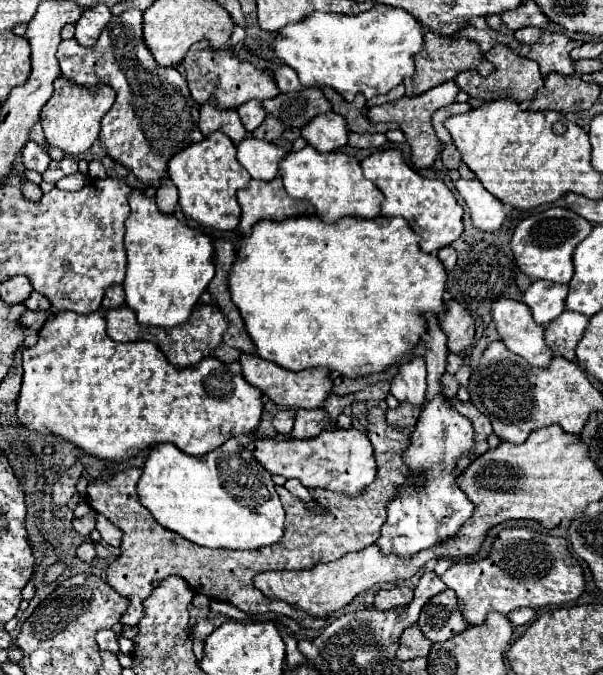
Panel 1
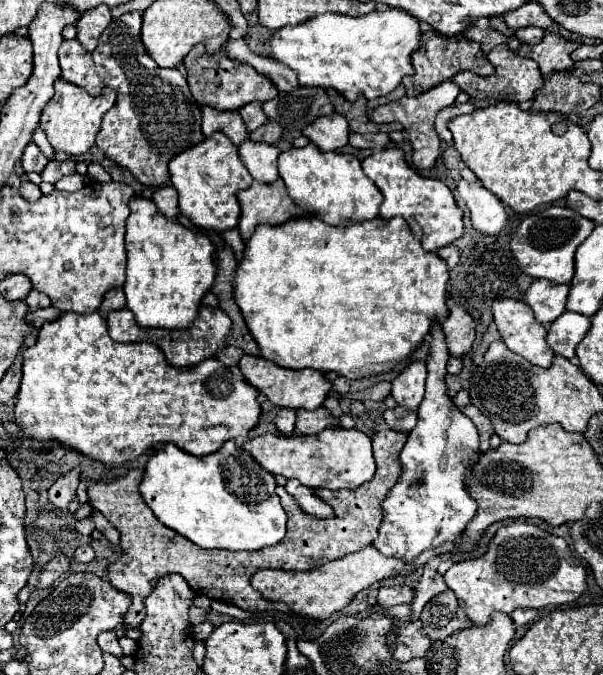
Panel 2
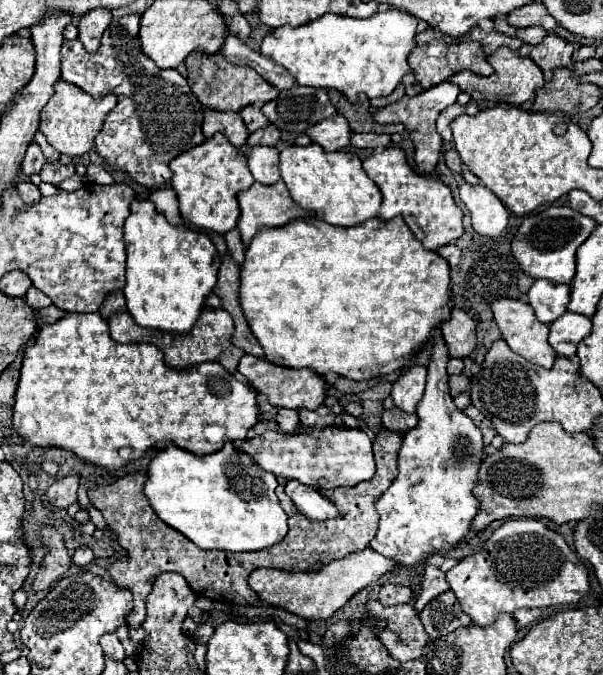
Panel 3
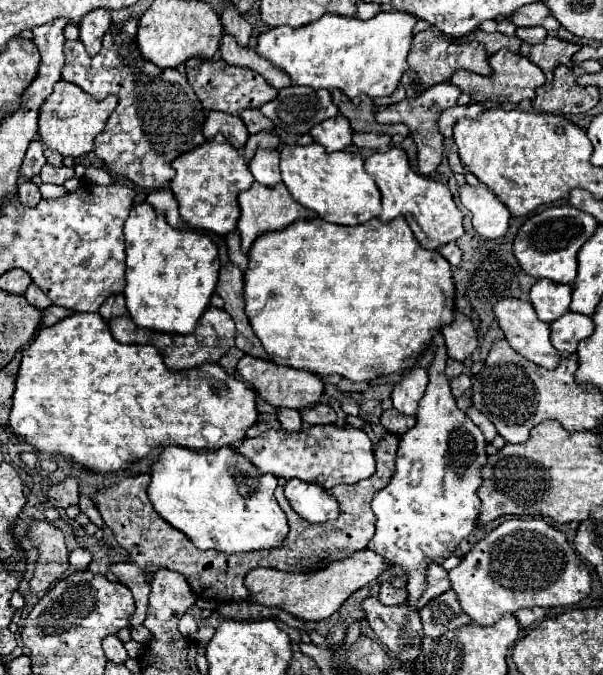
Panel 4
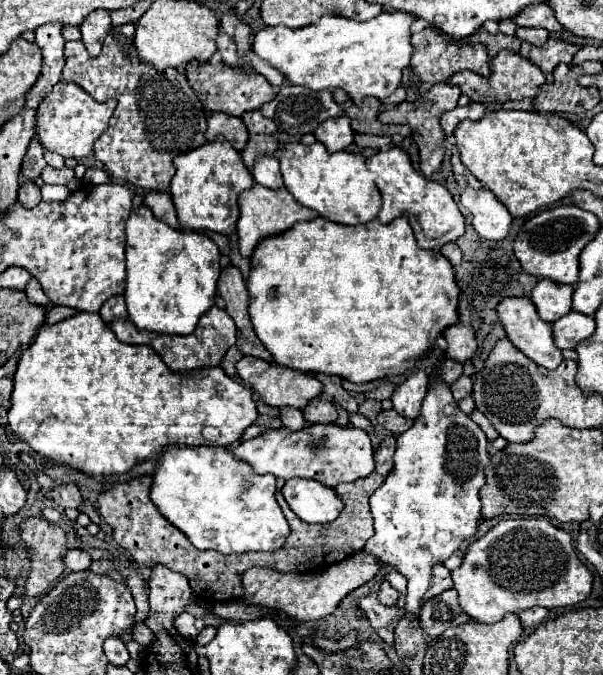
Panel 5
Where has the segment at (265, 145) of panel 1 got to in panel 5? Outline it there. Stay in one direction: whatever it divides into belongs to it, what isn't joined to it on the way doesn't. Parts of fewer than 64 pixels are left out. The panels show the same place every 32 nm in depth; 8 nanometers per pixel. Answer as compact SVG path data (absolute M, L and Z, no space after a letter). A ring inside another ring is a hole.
M258 156L256 162L254 162L254 168L252 168L252 176L254 176L256 182L260 182L266 188L284 186L276 156Z

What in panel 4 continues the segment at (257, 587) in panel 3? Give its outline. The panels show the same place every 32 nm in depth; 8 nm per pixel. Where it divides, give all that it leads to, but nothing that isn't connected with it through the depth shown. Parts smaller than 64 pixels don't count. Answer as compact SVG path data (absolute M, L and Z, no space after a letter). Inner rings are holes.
M360 550L344 560L330 562L326 568L316 572L290 574L274 568L254 568L246 576L246 588L250 590L250 602L282 608L302 620L324 620L332 616L350 594L376 580L386 568L390 568L390 562L386 562L382 556L372 550Z

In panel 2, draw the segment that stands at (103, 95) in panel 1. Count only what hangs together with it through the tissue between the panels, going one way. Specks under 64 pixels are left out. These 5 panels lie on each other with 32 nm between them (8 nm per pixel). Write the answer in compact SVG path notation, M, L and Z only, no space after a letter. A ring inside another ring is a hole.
M58 78L54 88L56 88L54 96L50 98L50 102L42 110L40 126L42 126L42 130L54 150L62 150L68 156L80 156L94 146L102 116L114 106L116 92L112 88L104 88L100 96L90 96L84 88L70 84L64 78Z

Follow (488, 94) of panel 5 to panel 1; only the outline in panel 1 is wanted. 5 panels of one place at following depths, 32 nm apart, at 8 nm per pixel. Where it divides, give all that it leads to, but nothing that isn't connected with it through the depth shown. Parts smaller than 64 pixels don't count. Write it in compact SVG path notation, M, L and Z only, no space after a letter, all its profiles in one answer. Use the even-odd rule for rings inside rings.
M496 44L489 52L485 54L486 59L491 62L495 70L486 78L486 76L480 76L472 70L466 70L466 72L460 72L460 76L456 76L456 84L460 86L460 90L468 92L468 96L472 98L480 98L480 100L496 100L496 98L512 98L516 102L524 102L524 100L532 100L536 90L542 86L544 78L538 70L538 64L524 58L524 56L518 56L510 46L506 44Z

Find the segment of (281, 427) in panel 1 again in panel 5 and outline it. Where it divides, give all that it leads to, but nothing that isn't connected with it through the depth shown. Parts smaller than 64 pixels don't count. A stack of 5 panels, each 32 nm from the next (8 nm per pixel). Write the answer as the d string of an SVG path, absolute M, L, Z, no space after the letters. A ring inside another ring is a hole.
M282 408L280 410L280 420L282 420L284 428L288 428L288 430L302 430L306 426L306 420L304 420L302 412L296 410L296 408Z

